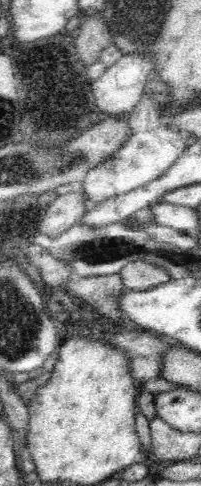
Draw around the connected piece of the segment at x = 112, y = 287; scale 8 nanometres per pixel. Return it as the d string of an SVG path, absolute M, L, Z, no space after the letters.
M119 272L107 274L107 276L78 276L67 280L61 286L98 308L105 319L118 320L123 316L118 307L120 305L118 300L120 292L125 288Z

